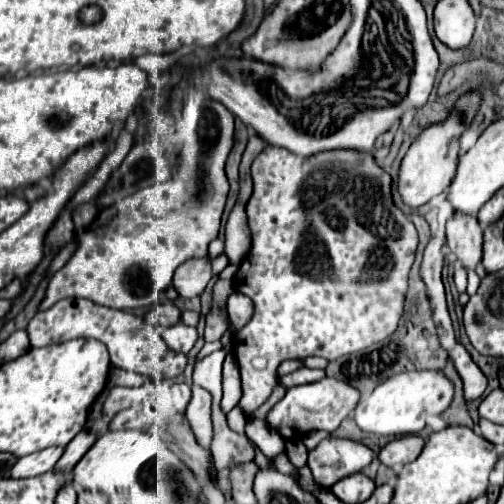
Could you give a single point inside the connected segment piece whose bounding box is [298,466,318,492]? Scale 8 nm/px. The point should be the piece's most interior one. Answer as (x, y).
(306, 482)

